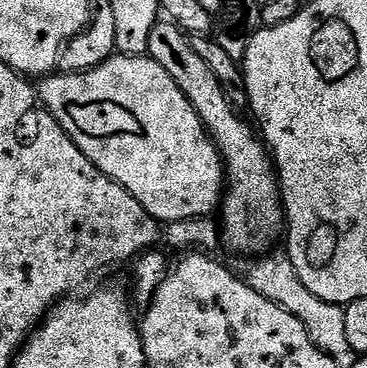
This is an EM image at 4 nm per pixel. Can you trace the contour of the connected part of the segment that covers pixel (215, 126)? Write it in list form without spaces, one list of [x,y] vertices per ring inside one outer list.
[[[159,22],[150,31],[149,56],[180,86],[182,93],[192,102],[196,114],[210,133],[214,145],[224,161],[224,195],[220,201],[220,240],[230,252],[238,256],[261,258],[275,251],[274,243],[284,236],[284,209],[280,181],[273,159],[255,125],[249,119],[241,120],[235,105],[224,94],[216,74],[192,50],[187,33],[169,22]]]

